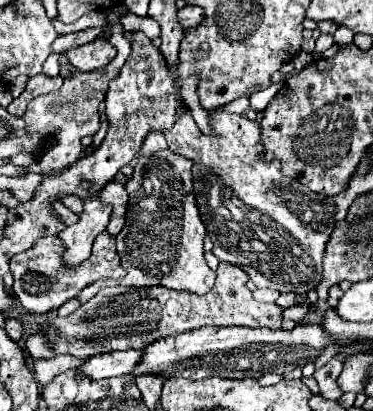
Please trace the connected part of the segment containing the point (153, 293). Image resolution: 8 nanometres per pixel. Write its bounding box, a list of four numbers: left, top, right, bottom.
[49,263,283,357]

